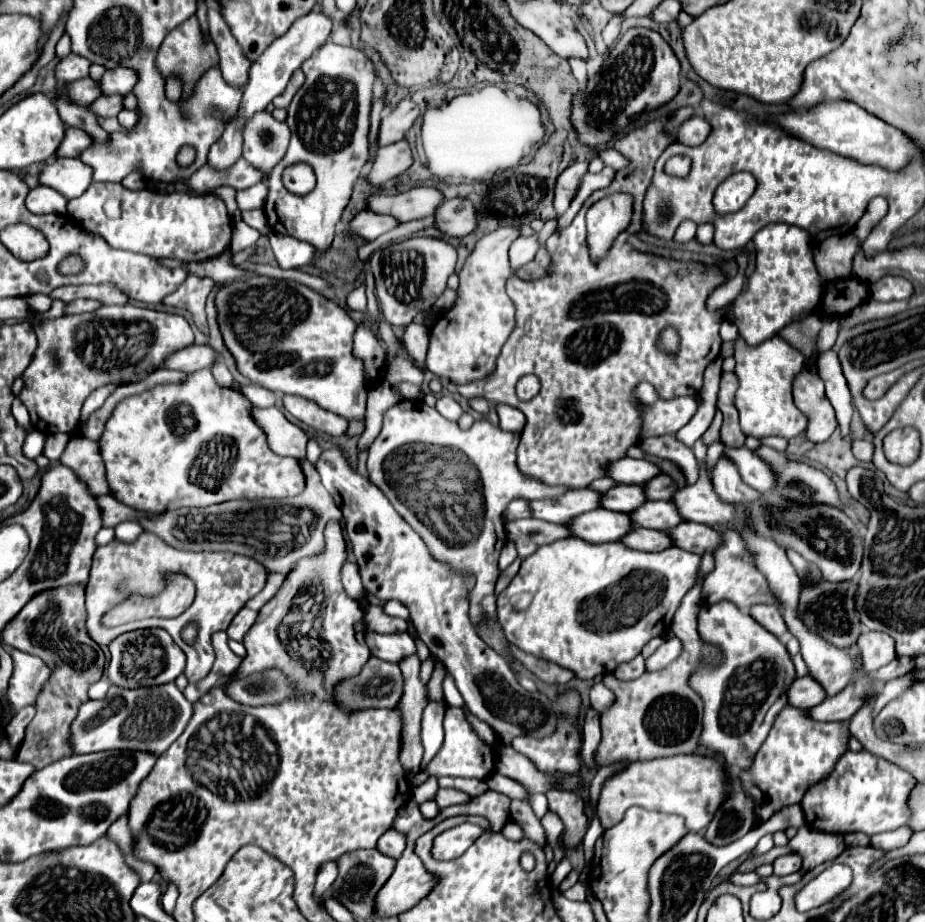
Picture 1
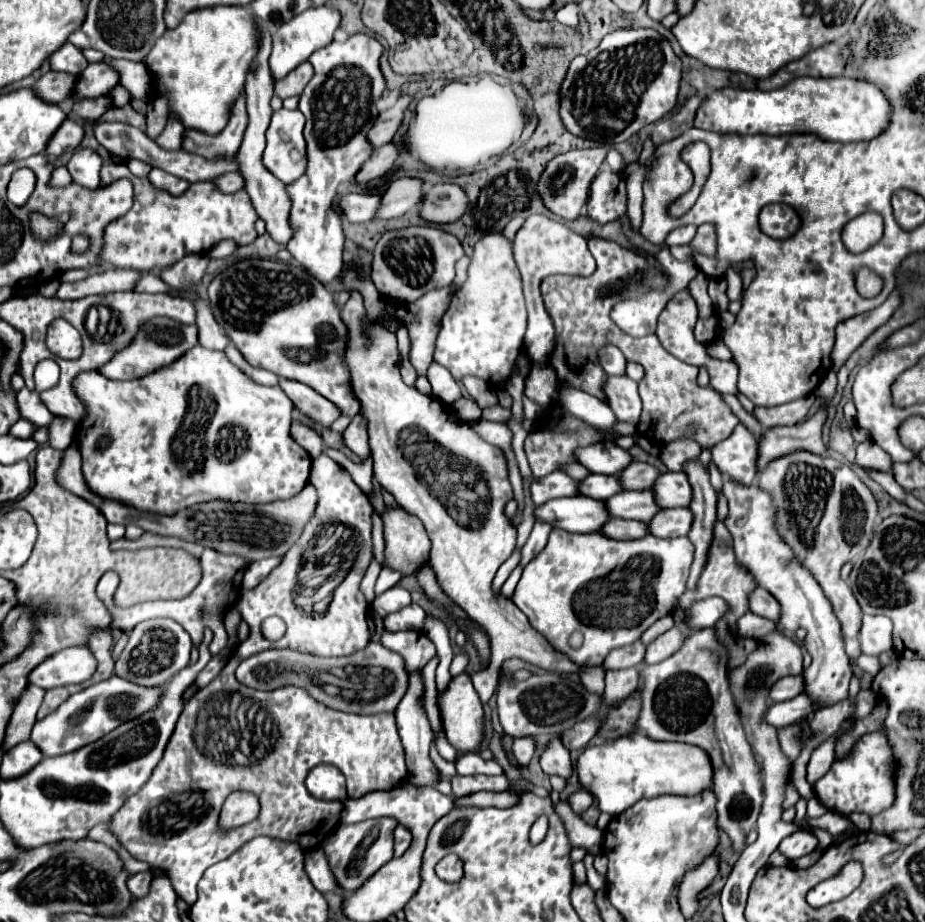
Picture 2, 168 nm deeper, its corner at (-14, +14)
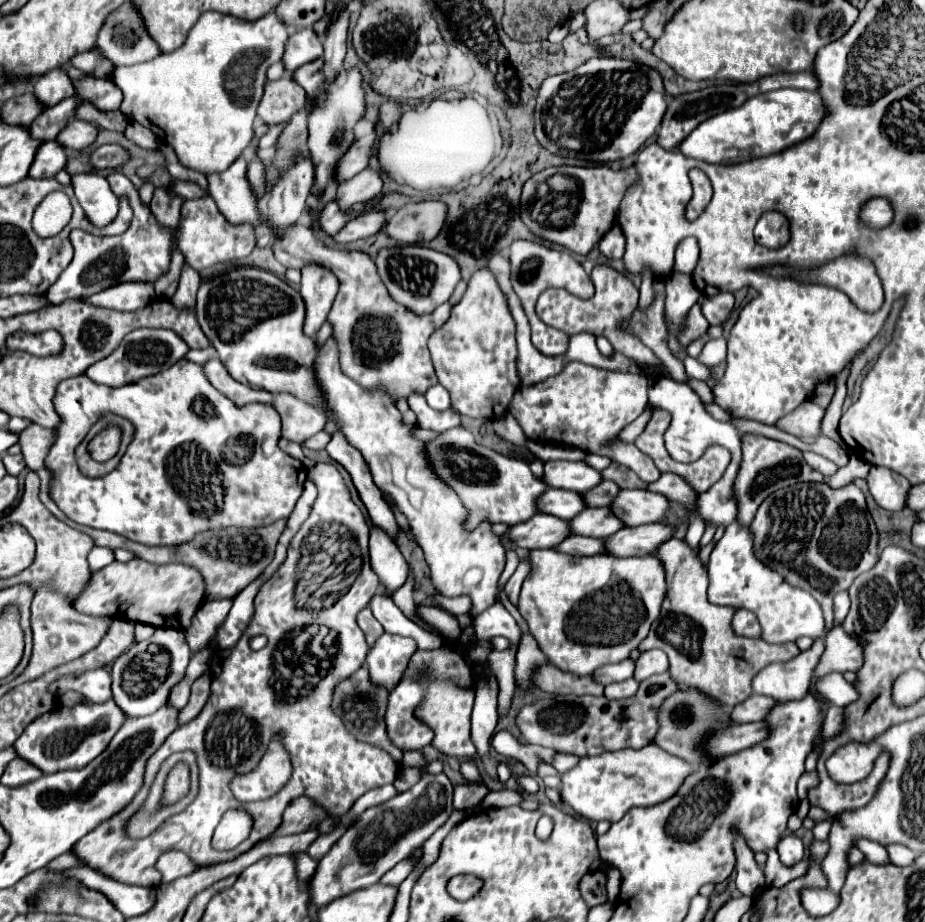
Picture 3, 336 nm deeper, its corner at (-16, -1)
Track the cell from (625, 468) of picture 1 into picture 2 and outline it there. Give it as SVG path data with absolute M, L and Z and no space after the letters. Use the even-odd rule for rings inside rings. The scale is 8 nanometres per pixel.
M600 441L588 447L578 447L574 457L590 473L600 475L618 475L632 461L628 451L620 449L614 441Z

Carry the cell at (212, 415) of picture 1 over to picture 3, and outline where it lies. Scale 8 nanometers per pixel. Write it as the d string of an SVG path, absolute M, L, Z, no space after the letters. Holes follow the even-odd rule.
M186 358L156 376L148 376L122 388L106 388L96 382L84 384L84 376L62 380L54 404L62 424L58 426L56 444L46 458L46 468L54 472L50 490L60 510L78 524L110 530L146 546L174 546L192 540L198 532L208 528L268 526L280 518L288 518L296 500L302 496L306 468L300 460L294 460L278 448L282 424L276 408L272 404L236 406L208 384L200 364L192 364ZM104 412L130 420L134 438L112 474L106 474L104 478L88 478L78 470L74 454L76 446L86 438L88 430ZM216 484L220 486L218 494L216 490L212 492L212 486L216 488Z

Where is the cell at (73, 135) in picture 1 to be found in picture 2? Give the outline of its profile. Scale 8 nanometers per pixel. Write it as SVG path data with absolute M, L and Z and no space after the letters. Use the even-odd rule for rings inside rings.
M68 117L68 119L56 129L56 133L52 135L52 139L48 141L46 153L48 153L48 155L54 155L54 157L60 157L60 155L66 153L66 151L74 151L74 149L80 145L82 135L84 135L84 127L78 125L78 121L74 121L74 119Z

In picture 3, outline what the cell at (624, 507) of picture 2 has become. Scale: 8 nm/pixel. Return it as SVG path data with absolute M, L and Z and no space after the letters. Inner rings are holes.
M586 508L570 520L572 534L578 536L592 536L592 538L608 538L624 528L624 522L612 512L612 508Z

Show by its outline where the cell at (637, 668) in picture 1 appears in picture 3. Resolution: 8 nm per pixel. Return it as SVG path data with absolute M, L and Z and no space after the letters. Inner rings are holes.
M628 658L628 660L622 660L618 664L608 664L604 668L598 668L594 672L594 678L604 686L614 684L614 682L622 682L622 680L628 680L634 676L634 666L636 666L636 662Z

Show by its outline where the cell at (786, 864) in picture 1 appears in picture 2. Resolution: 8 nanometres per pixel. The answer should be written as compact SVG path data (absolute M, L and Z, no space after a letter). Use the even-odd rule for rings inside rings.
M800 829L800 831L794 831L792 835L788 835L788 837L782 841L780 847L778 847L778 851L780 851L782 855L786 855L790 861L796 861L796 859L808 855L808 853L810 853L812 849L816 849L816 847L818 847L818 839L816 839L810 831Z

